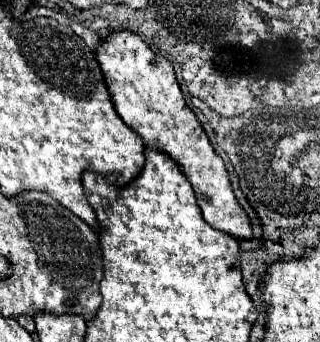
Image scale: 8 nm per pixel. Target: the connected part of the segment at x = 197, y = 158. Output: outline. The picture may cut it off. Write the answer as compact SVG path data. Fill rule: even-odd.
M115 32L97 46L97 60L105 74L107 88L121 120L143 138L147 148L167 154L191 182L197 204L207 224L239 240L253 238L253 224L235 198L223 158L213 150L201 122L185 104L181 88L175 80L173 66L167 58L157 56L151 48L131 32Z

